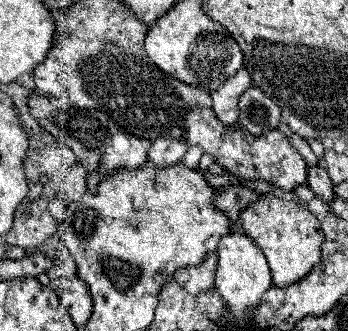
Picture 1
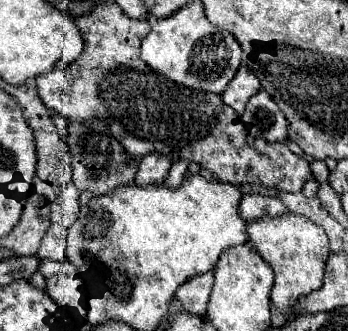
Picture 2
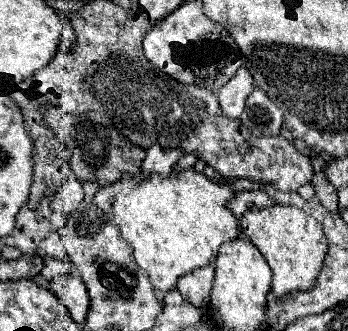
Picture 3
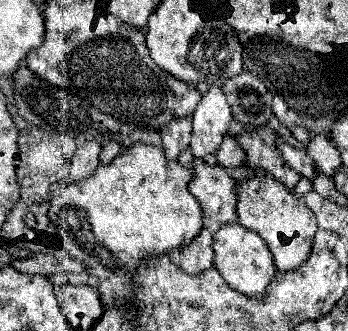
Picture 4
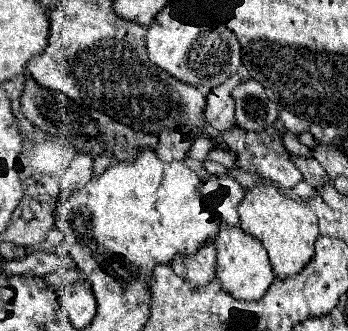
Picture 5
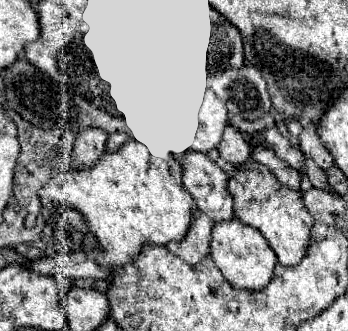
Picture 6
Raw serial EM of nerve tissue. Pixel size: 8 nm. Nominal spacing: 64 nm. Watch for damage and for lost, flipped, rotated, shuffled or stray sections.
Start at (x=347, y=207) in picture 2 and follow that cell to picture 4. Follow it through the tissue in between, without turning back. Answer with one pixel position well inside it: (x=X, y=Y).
(x=344, y=183)

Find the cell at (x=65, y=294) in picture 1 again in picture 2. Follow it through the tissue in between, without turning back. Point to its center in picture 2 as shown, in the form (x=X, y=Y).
(x=66, y=288)

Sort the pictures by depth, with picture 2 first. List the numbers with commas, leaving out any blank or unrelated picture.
2, 3, 1, 5, 4, 6

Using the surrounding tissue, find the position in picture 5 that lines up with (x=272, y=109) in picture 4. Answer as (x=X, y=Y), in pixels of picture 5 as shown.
(x=272, y=109)

